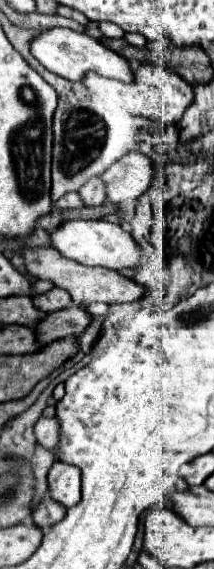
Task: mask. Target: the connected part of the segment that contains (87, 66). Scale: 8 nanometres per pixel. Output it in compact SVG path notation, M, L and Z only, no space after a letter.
M54 27L54 29L44 31L38 39L34 39L30 45L30 51L50 73L56 73L68 81L82 81L86 73L90 71L94 71L100 77L110 77L110 79L118 79L124 83L130 83L134 79L128 59L120 57L118 53L104 47L100 41L88 37L86 33L76 33L70 29Z

